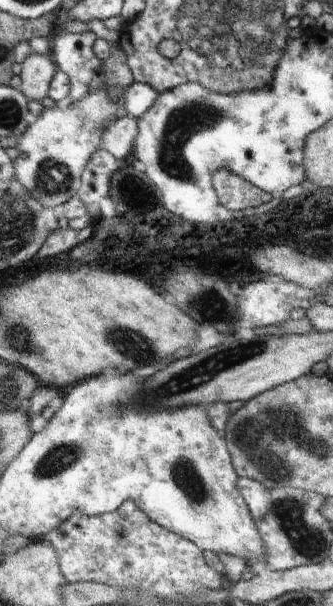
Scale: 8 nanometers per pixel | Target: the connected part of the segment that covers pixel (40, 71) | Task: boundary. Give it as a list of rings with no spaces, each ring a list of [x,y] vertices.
[[[31,51],[22,62],[21,92],[27,100],[43,100],[48,96],[50,84],[58,70],[50,54]]]

